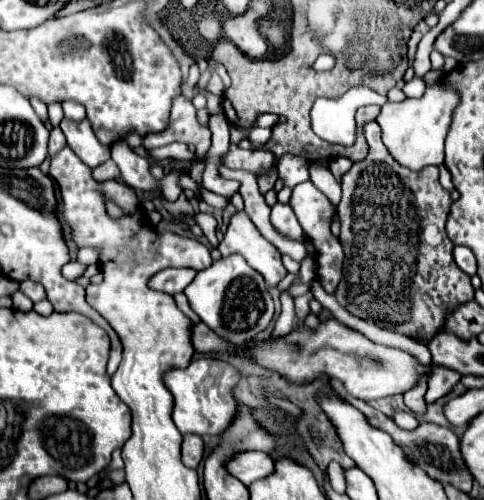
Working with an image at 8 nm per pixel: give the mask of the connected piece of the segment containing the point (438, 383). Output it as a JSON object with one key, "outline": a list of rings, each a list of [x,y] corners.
{"outline":[[[433,365],[433,373],[429,377],[429,389],[425,393],[425,401],[427,403],[435,403],[437,399],[445,397],[447,393],[453,391],[453,387],[459,383],[461,375],[447,369],[447,367],[441,367],[441,365]]]}

